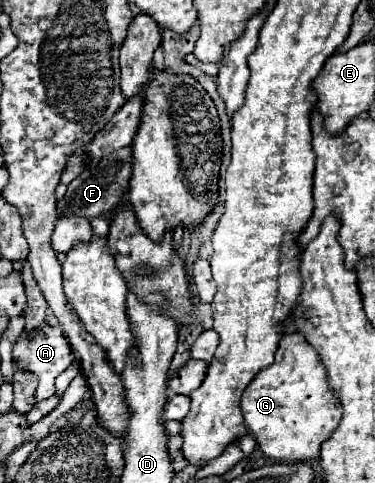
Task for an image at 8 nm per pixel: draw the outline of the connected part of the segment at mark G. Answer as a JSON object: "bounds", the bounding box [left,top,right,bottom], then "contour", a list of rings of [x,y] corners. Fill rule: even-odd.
{"bounds":[241,333,341,461],"contour":[[[301,333],[285,335],[273,365],[259,371],[241,397],[241,411],[259,449],[275,461],[309,461],[321,451],[323,441],[335,431],[341,409],[339,397],[329,385],[319,355]]]}

